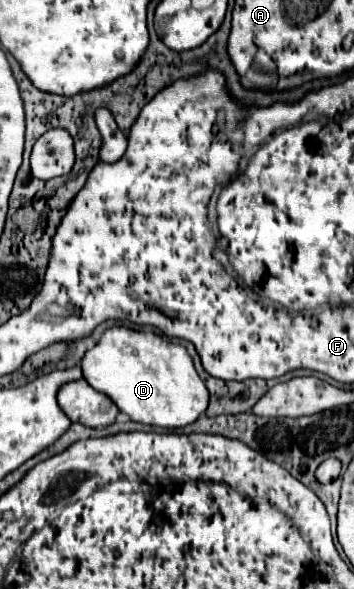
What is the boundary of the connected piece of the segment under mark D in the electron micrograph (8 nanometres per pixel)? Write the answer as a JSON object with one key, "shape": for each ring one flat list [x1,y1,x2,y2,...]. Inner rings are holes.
{"shape":[[129,326,107,328,101,340,85,352,79,366,85,382,103,392,133,422,181,428,195,422,209,402,209,390,199,378,187,348,155,332,133,330]]}

